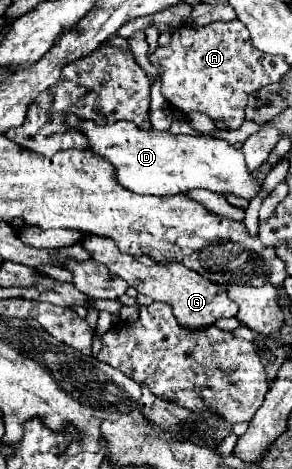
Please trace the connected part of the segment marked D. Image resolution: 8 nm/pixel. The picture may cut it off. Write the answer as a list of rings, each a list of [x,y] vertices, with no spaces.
[[[67,118],[69,126],[79,128],[91,142],[91,152],[107,158],[117,172],[117,180],[131,192],[151,196],[175,196],[195,188],[217,192],[219,196],[235,194],[245,200],[253,200],[263,182],[259,182],[245,164],[241,150],[225,140],[209,136],[175,136],[171,132],[141,130],[133,122],[115,122],[109,126],[97,126],[95,122],[81,122],[79,118]]]

